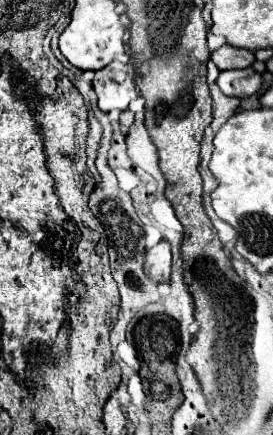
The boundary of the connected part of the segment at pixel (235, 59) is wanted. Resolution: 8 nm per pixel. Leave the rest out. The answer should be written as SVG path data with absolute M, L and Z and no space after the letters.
M224 44L216 52L212 52L212 62L220 70L232 70L232 68L248 68L254 62L254 52L242 50L242 48L232 48Z

